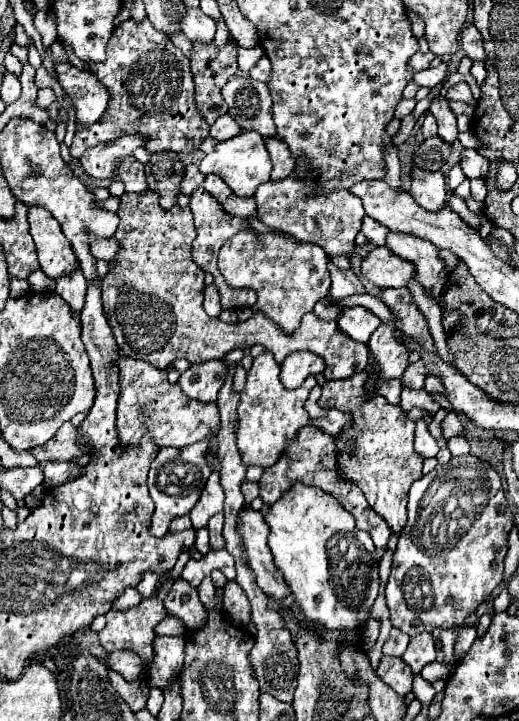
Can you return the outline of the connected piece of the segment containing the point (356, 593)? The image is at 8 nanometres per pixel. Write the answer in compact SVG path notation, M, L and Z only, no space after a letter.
M295 483L271 505L265 515L269 525L269 549L277 569L283 571L299 609L327 625L327 629L357 629L369 619L369 609L379 591L379 565L375 565L375 545L369 533L357 529L355 519L331 495Z

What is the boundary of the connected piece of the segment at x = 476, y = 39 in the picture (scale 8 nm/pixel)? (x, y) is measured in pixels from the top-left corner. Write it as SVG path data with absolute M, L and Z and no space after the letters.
M465 25L465 29L461 31L461 45L463 45L463 51L467 53L469 59L485 61L485 49L483 49L481 33L477 31L475 25Z

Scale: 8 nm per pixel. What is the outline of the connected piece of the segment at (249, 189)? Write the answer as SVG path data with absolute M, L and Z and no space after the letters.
M239 133L233 139L217 143L215 151L203 157L203 161L199 165L199 171L203 175L215 173L215 175L223 177L223 181L229 185L229 189L237 197L253 197L255 189L261 183L269 181L271 159L269 159L269 153L265 149L265 141L259 137L259 133Z

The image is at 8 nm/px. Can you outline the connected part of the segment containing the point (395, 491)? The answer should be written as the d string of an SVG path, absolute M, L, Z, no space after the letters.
M363 369L347 379L327 381L319 397L319 407L339 409L353 417L349 429L341 429L341 433L335 437L339 475L363 491L369 507L387 521L391 533L401 533L407 523L407 493L411 483L423 475L421 469L425 457L413 449L415 423L407 419L401 407L389 405L377 391L367 393L367 379L369 375Z

